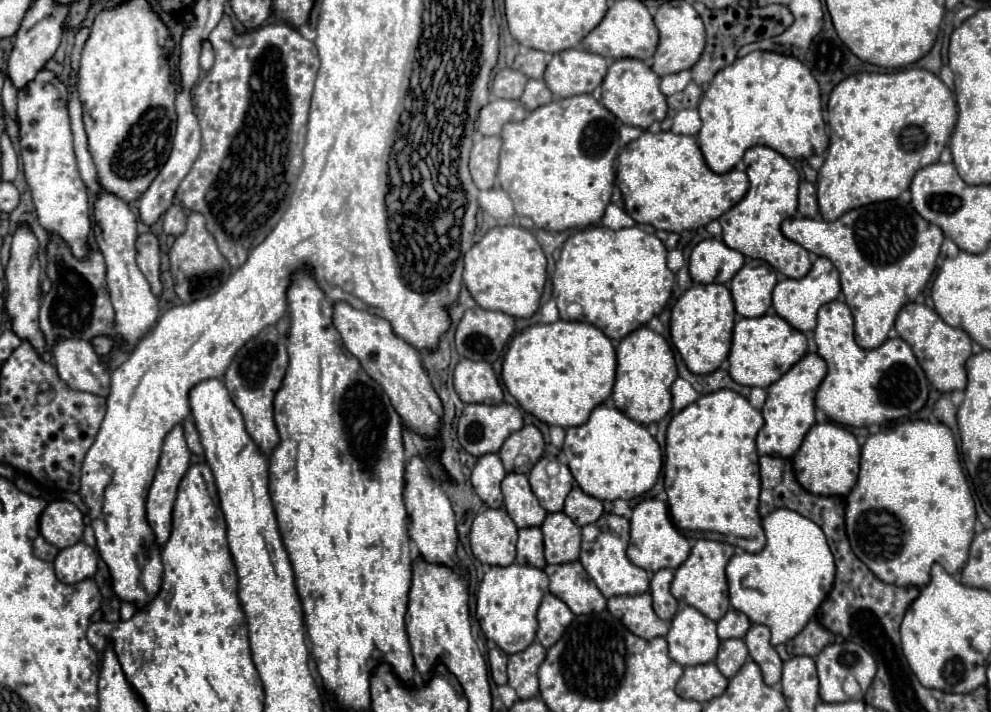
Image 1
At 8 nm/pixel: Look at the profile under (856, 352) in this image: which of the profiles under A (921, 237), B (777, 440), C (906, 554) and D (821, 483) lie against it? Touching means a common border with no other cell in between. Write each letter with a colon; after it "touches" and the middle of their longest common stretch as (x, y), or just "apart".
A: touches (853, 329)
B: touches (821, 380)
C: touches (896, 421)
D: touches (837, 423)

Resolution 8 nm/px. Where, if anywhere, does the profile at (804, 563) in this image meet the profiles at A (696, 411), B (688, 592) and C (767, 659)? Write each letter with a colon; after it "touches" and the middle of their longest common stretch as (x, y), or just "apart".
A: touches (765, 540)
B: touches (727, 580)
C: touches (769, 631)

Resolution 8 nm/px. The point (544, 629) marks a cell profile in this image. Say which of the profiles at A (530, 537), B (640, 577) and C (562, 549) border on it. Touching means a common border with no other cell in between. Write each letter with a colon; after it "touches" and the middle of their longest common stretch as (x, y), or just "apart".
A: apart
B: apart
C: apart

